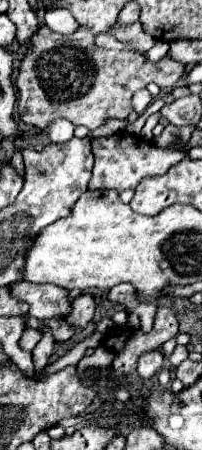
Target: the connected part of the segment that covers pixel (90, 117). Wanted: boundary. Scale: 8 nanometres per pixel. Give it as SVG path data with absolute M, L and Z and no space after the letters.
M116 23L109 32L134 50L104 50L94 46L94 34L86 28L78 28L72 36L54 34L50 28L40 28L32 36L32 44L22 60L16 80L16 94L20 98L20 118L40 130L54 118L66 118L74 126L86 126L88 130L100 128L110 118L126 118L132 112L132 96L136 90L146 88L150 82L162 88L174 88L178 78L186 72L186 66L164 56L158 62L142 60L142 54L152 48L156 39L142 30L140 23L120 26Z

